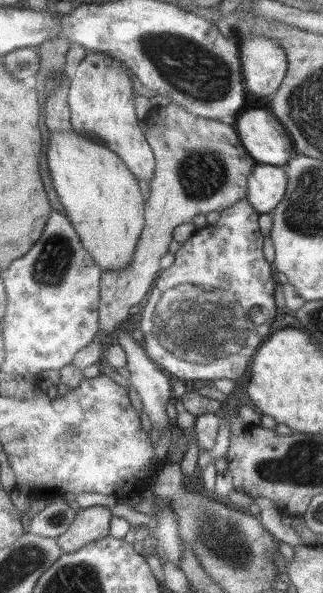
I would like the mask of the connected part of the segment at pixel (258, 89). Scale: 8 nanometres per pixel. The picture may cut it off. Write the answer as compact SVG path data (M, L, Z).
M261 36L240 39L245 88L255 95L274 94L287 74L287 54L273 40Z

